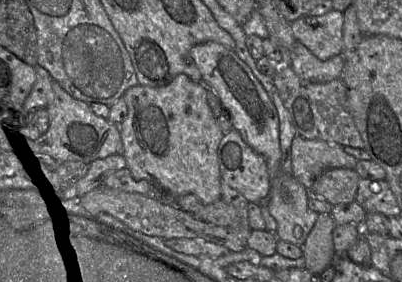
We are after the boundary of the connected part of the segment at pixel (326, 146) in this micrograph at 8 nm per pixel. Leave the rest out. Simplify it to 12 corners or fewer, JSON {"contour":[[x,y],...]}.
{"contour":[[296,135],[292,175],[311,190],[326,169],[357,162],[335,142]]}

